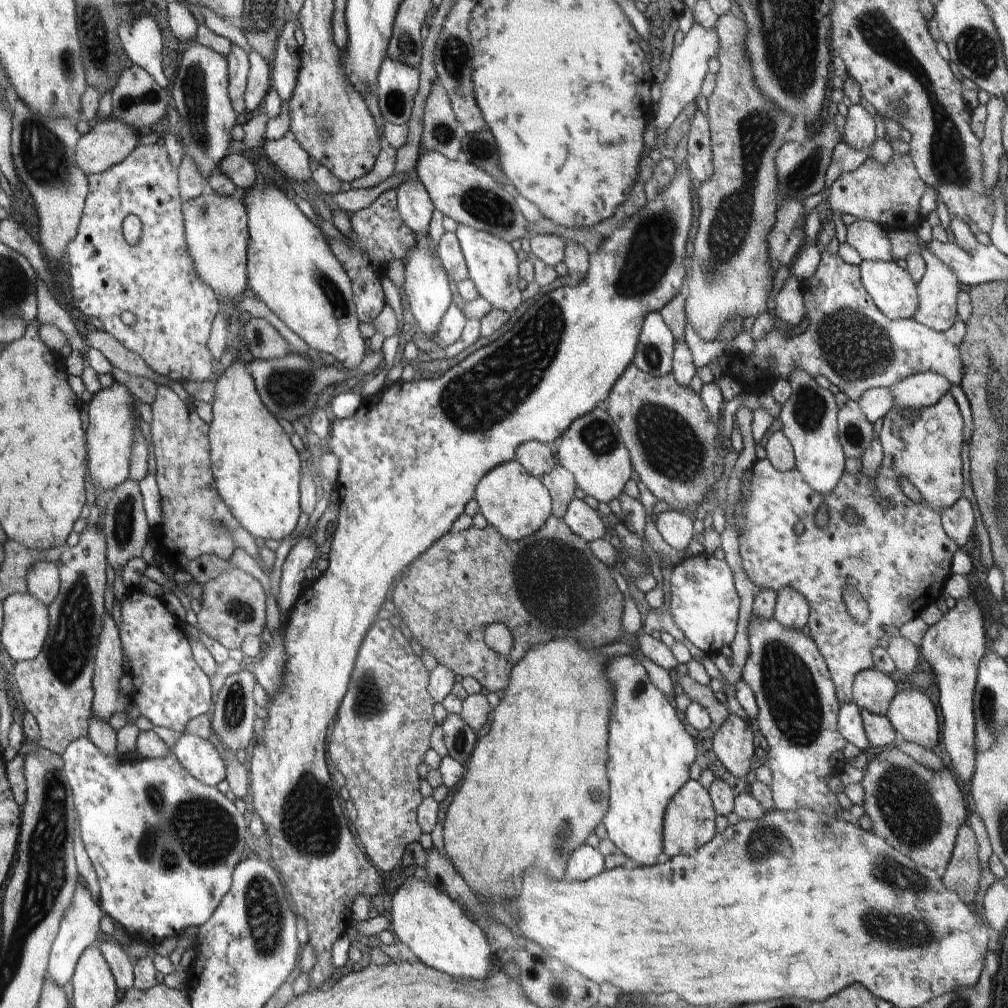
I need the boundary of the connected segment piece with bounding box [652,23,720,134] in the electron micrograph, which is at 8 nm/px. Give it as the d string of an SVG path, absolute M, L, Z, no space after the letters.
M694 23L692 30L684 36L682 44L673 46L673 50L669 59L670 69L666 74L666 80L662 83L661 99L654 105L653 123L658 133L664 134L674 120L678 118L678 114L682 112L688 104L695 102L696 98L702 92L702 84L706 74L710 72L710 58L716 58L720 52L720 42L718 42L718 34L714 28L704 28L698 23Z

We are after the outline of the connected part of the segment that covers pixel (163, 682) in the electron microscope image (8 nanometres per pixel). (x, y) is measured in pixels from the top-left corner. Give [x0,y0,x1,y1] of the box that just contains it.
[117,588,214,733]

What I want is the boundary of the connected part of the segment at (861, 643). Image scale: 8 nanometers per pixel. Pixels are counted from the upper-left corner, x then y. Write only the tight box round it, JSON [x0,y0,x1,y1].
[739,391,964,704]

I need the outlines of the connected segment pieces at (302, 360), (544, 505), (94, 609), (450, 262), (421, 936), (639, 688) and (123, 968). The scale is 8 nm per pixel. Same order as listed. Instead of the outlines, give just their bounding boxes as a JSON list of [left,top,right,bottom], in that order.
[[246,350,384,422],[473,460,552,541],[5,523,107,807],[437,231,470,282],[392,876,493,980],[604,655,697,866],[96,937,134,993]]

